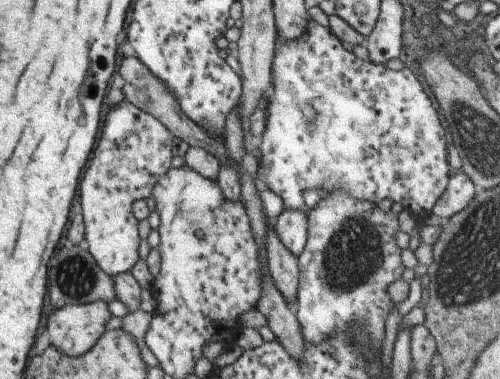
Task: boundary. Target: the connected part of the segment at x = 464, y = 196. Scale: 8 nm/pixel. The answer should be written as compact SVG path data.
M458 172L449 178L446 190L436 201L432 212L440 216L443 222L464 210L479 191L472 179L464 172Z

